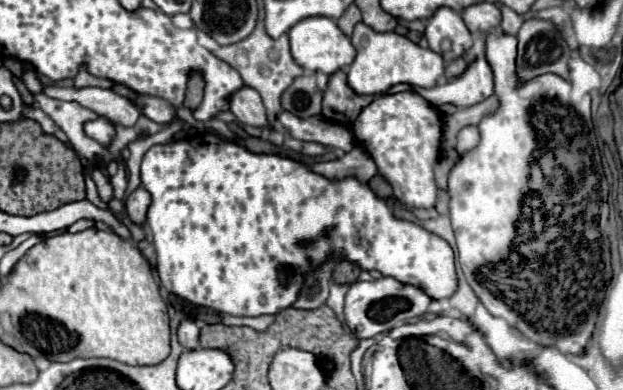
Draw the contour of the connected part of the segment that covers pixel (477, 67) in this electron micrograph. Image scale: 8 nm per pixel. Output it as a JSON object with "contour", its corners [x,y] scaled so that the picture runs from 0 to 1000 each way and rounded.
{"contour":[[[766,146],[740,192],[692,228],[669,228],[669,238],[695,269],[721,264],[730,274],[756,274],[791,244],[791,187],[782,151]]]}

